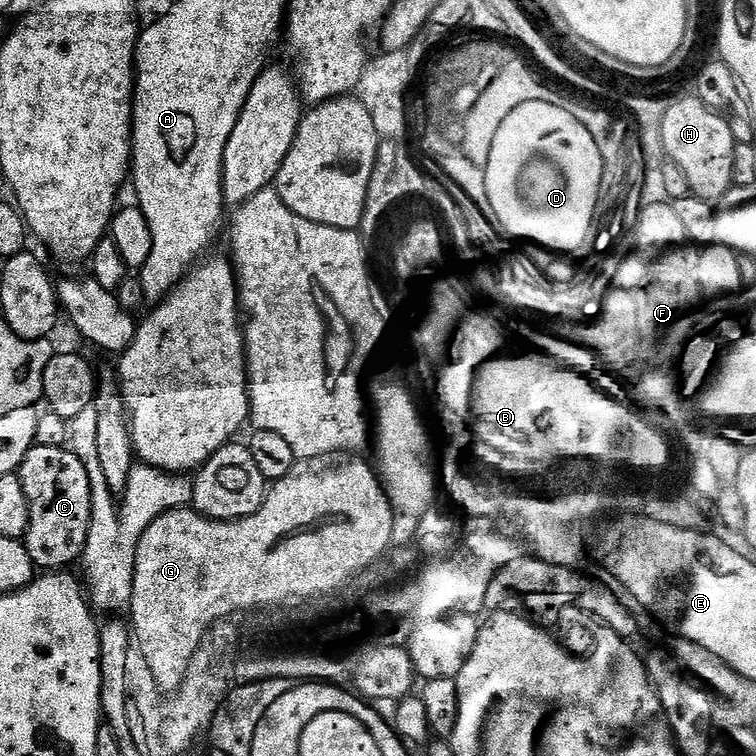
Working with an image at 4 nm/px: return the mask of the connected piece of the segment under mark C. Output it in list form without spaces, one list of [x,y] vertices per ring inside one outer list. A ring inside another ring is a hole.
[[[36,444],[20,463],[19,477],[30,506],[30,526],[24,545],[40,570],[64,570],[81,559],[92,521],[88,468],[74,451]]]

